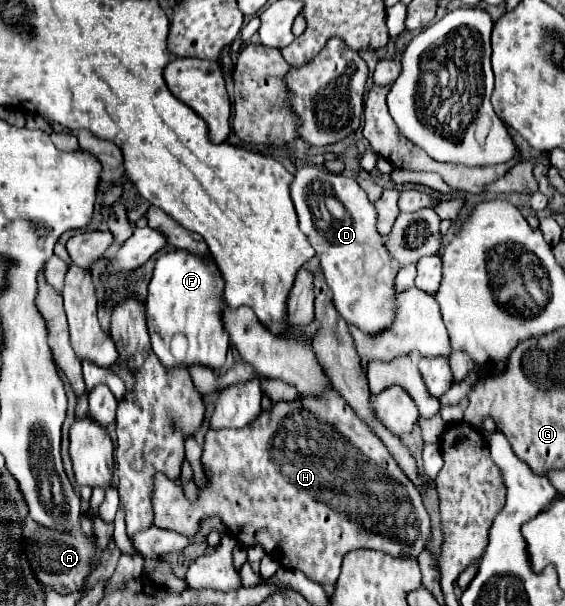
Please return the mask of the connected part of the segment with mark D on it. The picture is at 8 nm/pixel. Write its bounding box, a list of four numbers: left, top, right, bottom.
[290,167,396,333]

